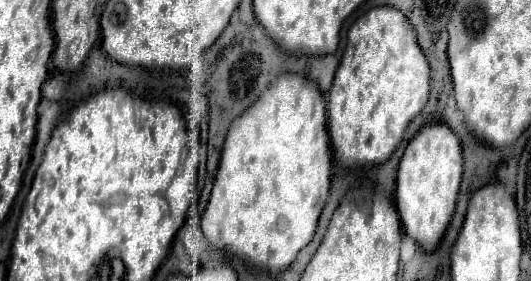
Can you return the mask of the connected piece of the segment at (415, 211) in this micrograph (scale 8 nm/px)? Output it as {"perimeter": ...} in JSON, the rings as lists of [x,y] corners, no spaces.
{"perimeter":[[[426,124],[408,142],[396,178],[396,208],[404,234],[416,240],[424,250],[434,250],[440,242],[456,208],[456,196],[462,180],[462,146],[458,136],[446,124]]]}

